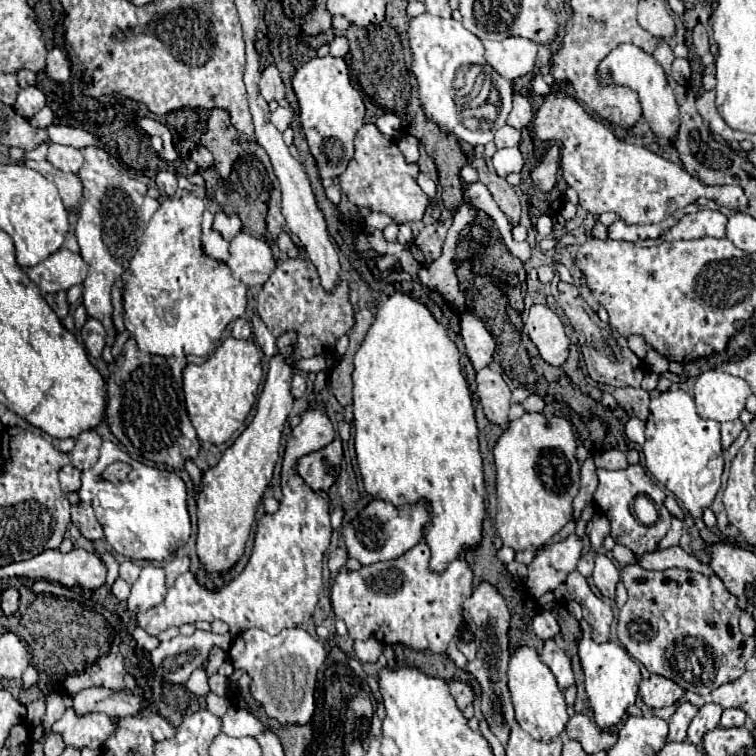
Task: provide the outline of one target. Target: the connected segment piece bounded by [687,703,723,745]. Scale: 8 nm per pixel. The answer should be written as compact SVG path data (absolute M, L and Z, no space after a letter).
M709 703L709 705L703 705L697 713L697 717L691 721L689 729L687 729L687 739L693 743L693 745L701 745L703 741L703 735L715 727L719 727L719 719L721 719L721 713L723 713L723 707L717 705L717 703Z

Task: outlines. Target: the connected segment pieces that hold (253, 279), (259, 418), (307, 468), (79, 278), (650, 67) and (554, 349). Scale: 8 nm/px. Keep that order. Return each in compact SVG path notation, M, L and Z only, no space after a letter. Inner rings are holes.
M237 233L229 243L229 259L225 261L239 281L245 285L263 285L275 269L270 246L247 233Z
M285 333L277 339L279 355L271 357L269 373L257 401L257 413L249 427L235 439L235 443L223 453L219 463L203 473L201 491L197 495L197 557L201 569L209 577L217 577L229 571L245 551L251 525L255 521L257 503L263 499L263 493L271 481L275 461L279 457L281 431L287 421L287 415L293 407L291 399L291 377L293 367L285 361L285 355L293 351L291 343L295 341L293 333Z
M337 437L327 447L309 453L299 459L299 475L313 491L327 491L339 477L339 465L343 459L341 439Z
M61 247L43 263L29 267L27 275L37 283L41 293L47 295L57 291L67 291L73 285L83 283L87 277L87 271L89 271L89 265L85 265L79 253L73 253Z
M623 43L603 59L603 63L599 65L599 75L603 77L603 83L627 85L627 87L631 87L631 89L635 89L639 93L641 107L643 107L643 117L647 119L651 131L655 133L655 139L657 139L659 147L667 147L667 145L675 143L677 129L679 129L679 123L681 123L681 115L679 115L675 95L669 89L663 67L653 59L653 55L645 53L643 49L639 49L639 47L631 45L631 43ZM607 71L611 71L611 77L605 75Z
M533 305L525 323L529 339L537 345L541 357L555 367L561 367L569 355L569 339L563 331L563 323L555 311L547 305Z

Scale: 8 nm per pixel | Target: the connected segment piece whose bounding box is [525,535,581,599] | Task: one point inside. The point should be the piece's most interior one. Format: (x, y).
(549, 569)

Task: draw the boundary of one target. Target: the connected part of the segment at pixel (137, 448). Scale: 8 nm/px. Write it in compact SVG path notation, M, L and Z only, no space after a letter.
M127 339L119 359L123 361L115 365L115 369L109 373L109 379L107 379L107 415L105 415L107 425L111 427L113 435L127 447L129 455L149 459L153 463L167 465L167 467L173 467L175 471L181 471L185 461L195 459L199 453L199 439L187 417L185 397L181 387L181 371L185 369L187 359L141 353L133 339Z

